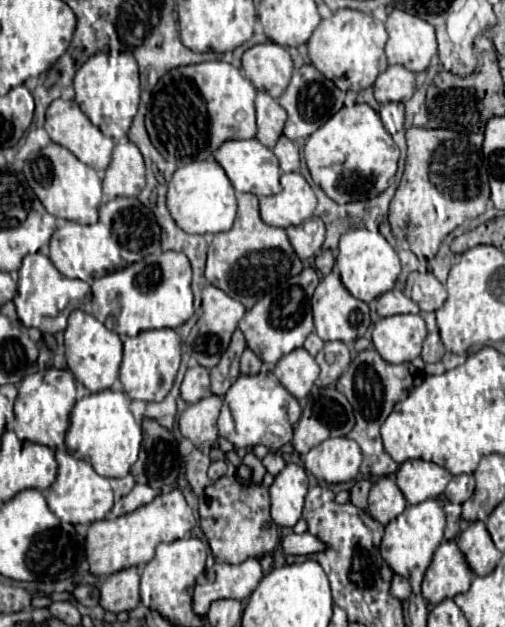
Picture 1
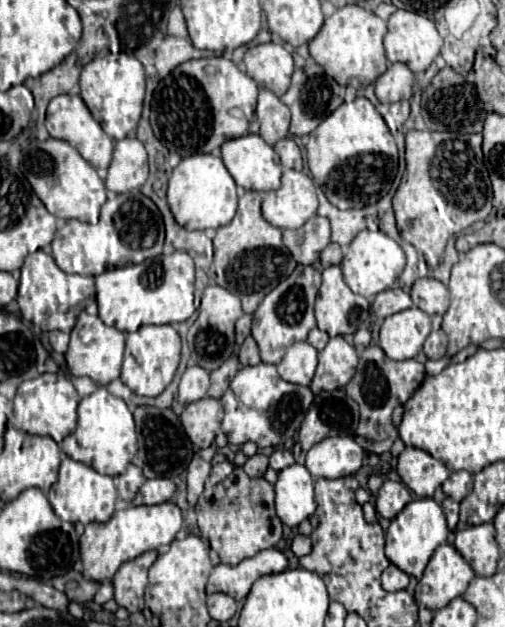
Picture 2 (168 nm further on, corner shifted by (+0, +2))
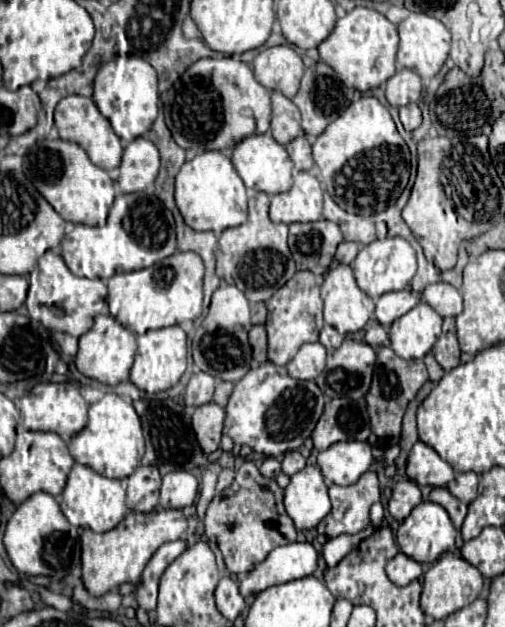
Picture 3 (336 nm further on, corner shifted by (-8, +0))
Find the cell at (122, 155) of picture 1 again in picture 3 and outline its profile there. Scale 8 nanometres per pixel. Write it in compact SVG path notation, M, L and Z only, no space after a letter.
M135 138L127 144L123 152L123 160L119 166L117 188L121 192L141 192L159 172L159 152L155 144L147 138Z

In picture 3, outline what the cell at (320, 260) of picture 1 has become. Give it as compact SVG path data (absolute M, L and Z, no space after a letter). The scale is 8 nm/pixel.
M341 242L335 252L335 260L341 264L351 264L359 254L359 246L355 242Z

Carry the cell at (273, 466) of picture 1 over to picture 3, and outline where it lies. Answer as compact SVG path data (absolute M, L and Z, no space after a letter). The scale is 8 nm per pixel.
M287 452L287 454L285 454L285 458L283 458L283 462L281 462L283 474L293 476L295 472L299 472L299 470L303 470L303 468L305 468L305 458L303 458L299 452Z

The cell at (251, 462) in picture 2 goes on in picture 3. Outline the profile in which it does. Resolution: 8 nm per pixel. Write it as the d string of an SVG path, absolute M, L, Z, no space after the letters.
M265 458L259 470L265 478L277 478L281 474L281 462L277 458Z

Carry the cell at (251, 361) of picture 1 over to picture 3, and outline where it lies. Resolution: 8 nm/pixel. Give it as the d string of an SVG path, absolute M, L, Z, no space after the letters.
M253 326L249 332L249 342L253 348L253 360L263 364L267 362L267 336L263 326Z

